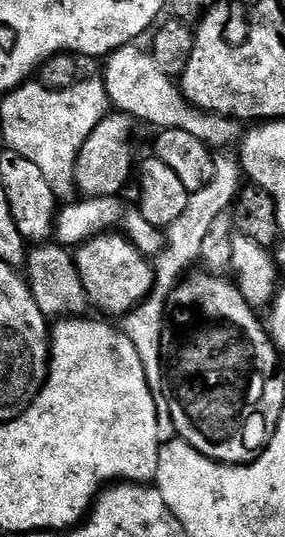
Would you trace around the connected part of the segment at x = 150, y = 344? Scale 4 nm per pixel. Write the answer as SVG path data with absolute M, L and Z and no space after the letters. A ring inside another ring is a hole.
M220 152L215 155L214 178L202 190L189 195L185 213L166 230L166 247L157 257L154 266L156 285L152 294L143 304L128 313L122 322L122 330L138 351L138 356L142 359L143 370L146 372L147 384L150 386L151 393L154 394L160 444L168 444L170 441L177 439L173 415L170 414L169 400L164 392L165 379L163 377L161 342L164 340L166 301L180 284L183 276L199 261L203 239L206 238L211 223L214 222L215 218L218 218L218 214L227 211L239 195L244 176L239 159L235 155L230 156L228 154L230 153Z

